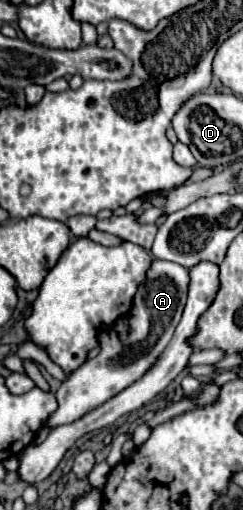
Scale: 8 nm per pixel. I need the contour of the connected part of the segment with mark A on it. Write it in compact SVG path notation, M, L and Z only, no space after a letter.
M155 259L151 261L151 267L147 269L145 281L139 285L133 307L129 315L129 335L125 339L119 339L115 331L103 331L99 333L99 353L97 357L85 361L79 369L75 369L65 383L61 383L57 395L57 411L47 417L43 427L55 429L59 425L69 425L77 419L81 419L85 413L97 409L129 385L133 385L139 377L143 377L151 365L159 359L167 343L171 341L175 327L183 315L183 305L187 303L187 277L189 269L175 265L173 261Z

